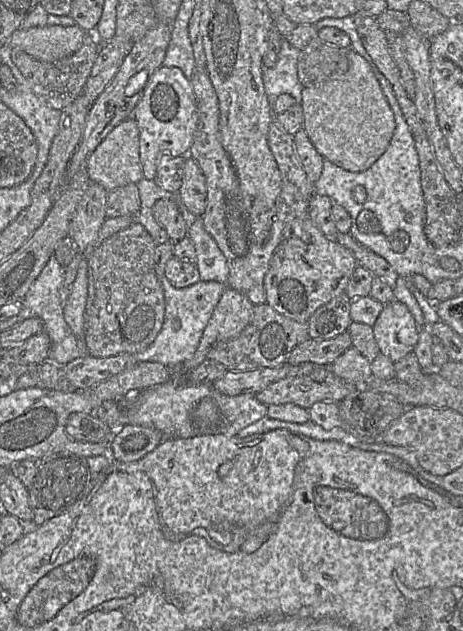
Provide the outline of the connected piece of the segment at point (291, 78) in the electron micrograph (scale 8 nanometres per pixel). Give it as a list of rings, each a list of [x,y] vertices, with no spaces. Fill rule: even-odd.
[[[284,37],[276,64],[271,68],[262,65],[264,89],[271,108],[278,96],[284,93],[293,96],[296,103],[301,103],[304,86],[301,84],[297,72],[300,51]]]

